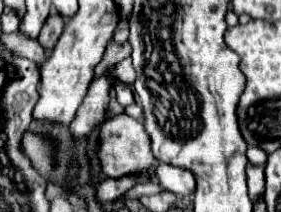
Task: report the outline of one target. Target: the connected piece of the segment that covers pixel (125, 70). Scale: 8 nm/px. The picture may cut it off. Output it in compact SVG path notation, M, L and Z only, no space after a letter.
M126 58L126 60L118 62L114 70L118 70L118 74L116 74L116 76L118 76L120 80L124 80L124 82L126 82L126 84L130 84L130 86L134 86L136 74L134 74L134 68L132 68L132 58Z

